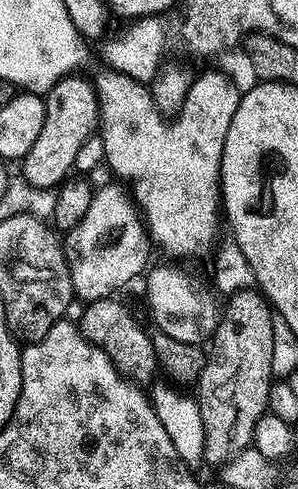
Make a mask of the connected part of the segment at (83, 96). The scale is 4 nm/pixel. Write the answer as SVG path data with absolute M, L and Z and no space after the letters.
M80 73L65 75L46 92L46 121L42 121L42 133L34 140L30 153L22 160L22 178L36 187L56 189L73 174L74 157L86 137L97 134L100 121L100 101L91 78L83 79Z

